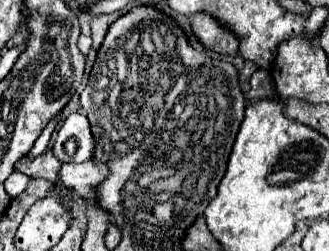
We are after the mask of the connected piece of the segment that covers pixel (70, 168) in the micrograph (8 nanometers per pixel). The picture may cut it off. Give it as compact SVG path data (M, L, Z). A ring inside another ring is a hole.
M96 160L84 164L62 164L60 170L60 184L82 194L92 192L104 178L108 178L108 166Z

